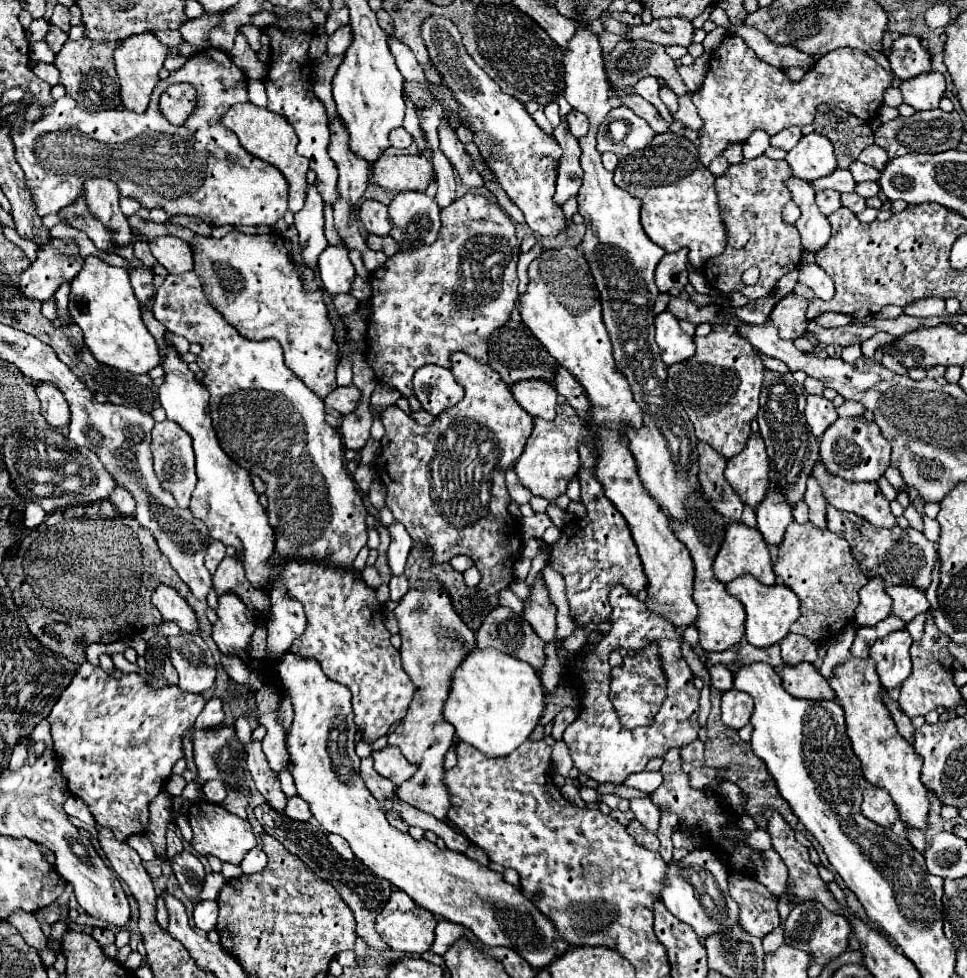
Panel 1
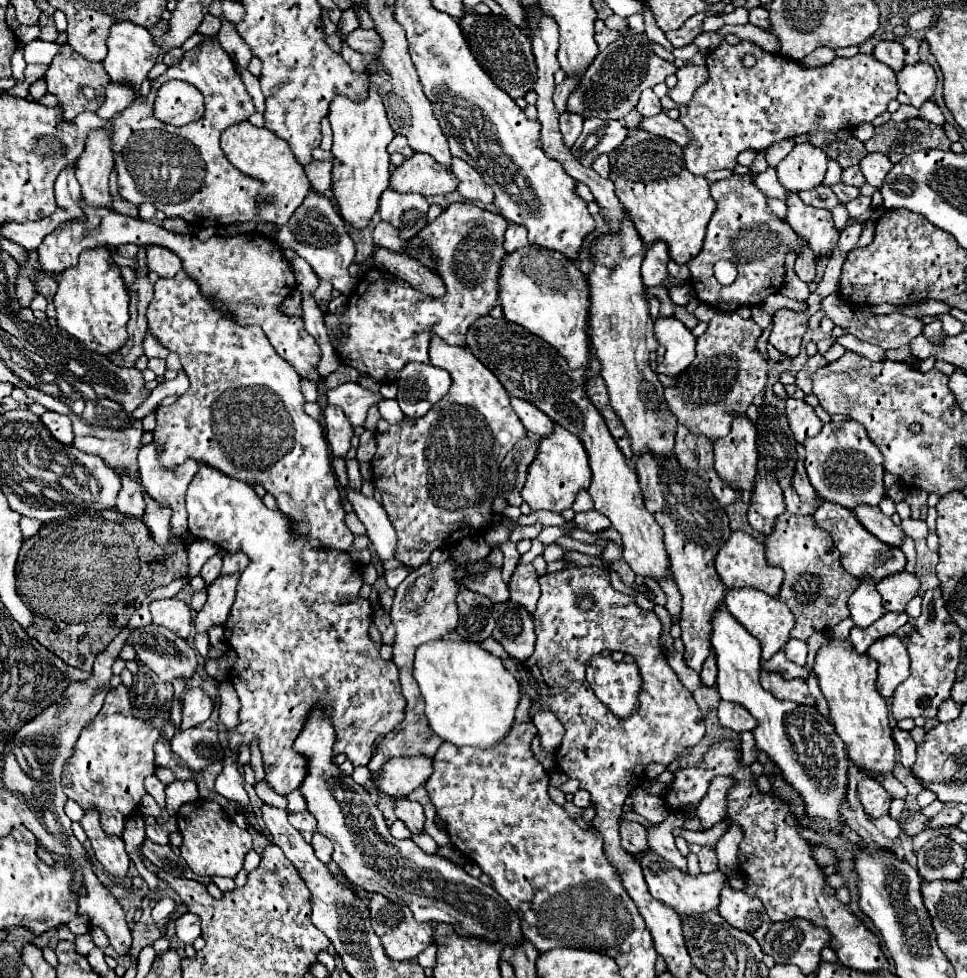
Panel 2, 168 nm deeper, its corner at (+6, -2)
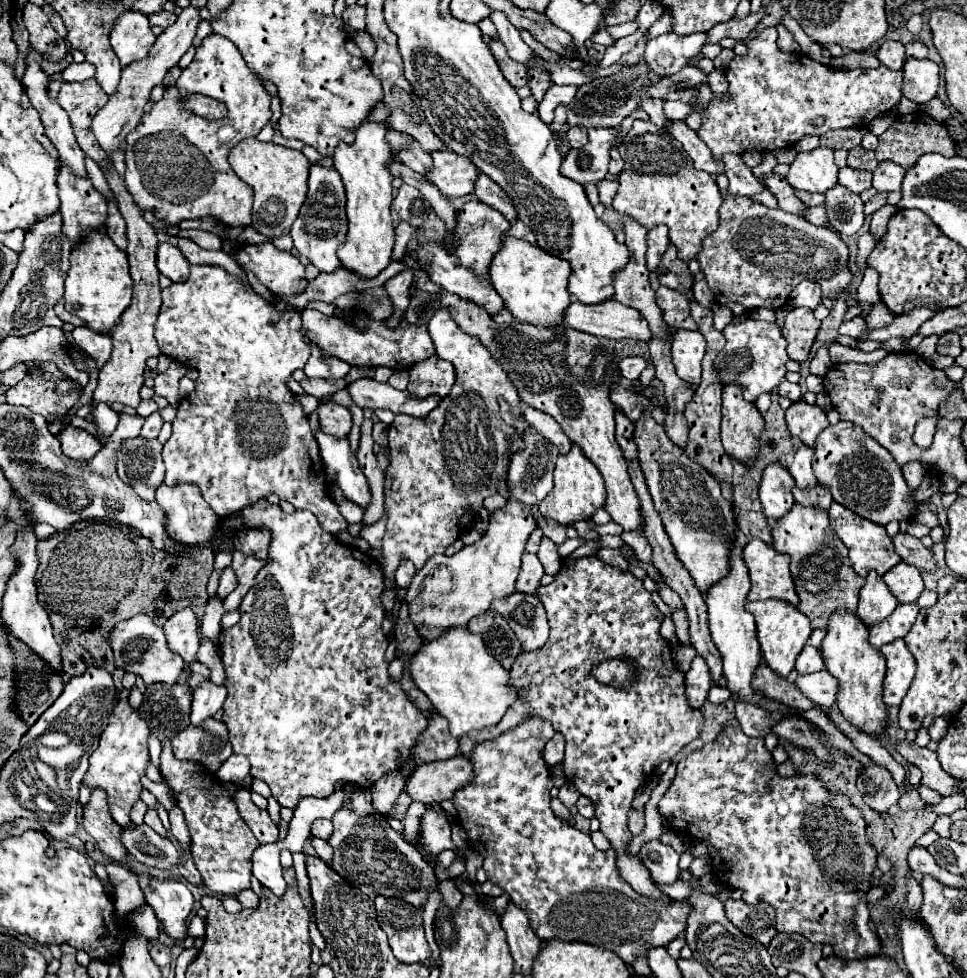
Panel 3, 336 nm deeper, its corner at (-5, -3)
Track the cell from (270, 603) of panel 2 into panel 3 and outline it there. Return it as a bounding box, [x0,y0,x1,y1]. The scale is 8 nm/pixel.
[218,500,428,808]

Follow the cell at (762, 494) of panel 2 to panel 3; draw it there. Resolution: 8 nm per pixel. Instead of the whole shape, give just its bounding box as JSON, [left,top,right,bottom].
[758,462,794,522]

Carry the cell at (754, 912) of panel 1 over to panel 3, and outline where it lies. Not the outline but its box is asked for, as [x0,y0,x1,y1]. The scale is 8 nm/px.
[724,898,776,946]

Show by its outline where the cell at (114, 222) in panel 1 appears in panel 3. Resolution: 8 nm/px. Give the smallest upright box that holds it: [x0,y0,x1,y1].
[92,6,200,154]

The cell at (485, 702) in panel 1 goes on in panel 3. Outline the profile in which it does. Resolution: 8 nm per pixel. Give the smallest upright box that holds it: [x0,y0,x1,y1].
[410,626,516,738]

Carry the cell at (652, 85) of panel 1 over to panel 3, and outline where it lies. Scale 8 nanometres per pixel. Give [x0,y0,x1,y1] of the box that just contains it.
[664,100,694,120]

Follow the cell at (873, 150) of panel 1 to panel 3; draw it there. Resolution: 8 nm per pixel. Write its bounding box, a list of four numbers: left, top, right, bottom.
[872,162,906,192]

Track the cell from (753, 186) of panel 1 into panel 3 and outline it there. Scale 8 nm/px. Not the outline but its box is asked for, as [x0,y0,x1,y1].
[696,196,852,314]

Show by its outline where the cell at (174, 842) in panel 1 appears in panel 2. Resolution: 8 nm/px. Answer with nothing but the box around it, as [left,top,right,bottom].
[147,825,169,845]

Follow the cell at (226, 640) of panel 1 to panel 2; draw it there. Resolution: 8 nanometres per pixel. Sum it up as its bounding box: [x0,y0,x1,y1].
[193,575,239,633]

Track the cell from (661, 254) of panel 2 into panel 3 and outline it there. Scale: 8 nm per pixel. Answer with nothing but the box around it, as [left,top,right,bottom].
[646,224,670,270]

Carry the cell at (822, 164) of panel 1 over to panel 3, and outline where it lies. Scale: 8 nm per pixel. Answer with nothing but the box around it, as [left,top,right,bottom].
[786,146,838,194]

